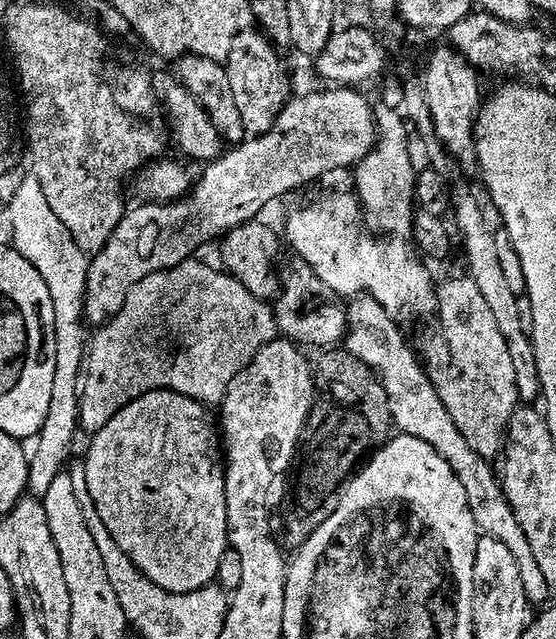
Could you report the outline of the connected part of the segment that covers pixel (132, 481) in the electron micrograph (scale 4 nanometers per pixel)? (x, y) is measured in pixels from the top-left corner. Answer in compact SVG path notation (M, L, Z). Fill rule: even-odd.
M154 390L136 396L130 403L125 404L107 421L104 426L89 436L90 448L86 451L86 483L84 490L90 494L92 501L96 505L96 513L104 520L104 525L108 525L108 533L112 533L112 539L124 553L141 571L160 589L168 589L176 593L185 591L195 591L207 586L217 576L220 557L228 550L228 540L226 537L226 498L224 497L224 459L220 454L220 435L216 430L216 419L209 415L207 404L186 396L184 393L173 390Z

